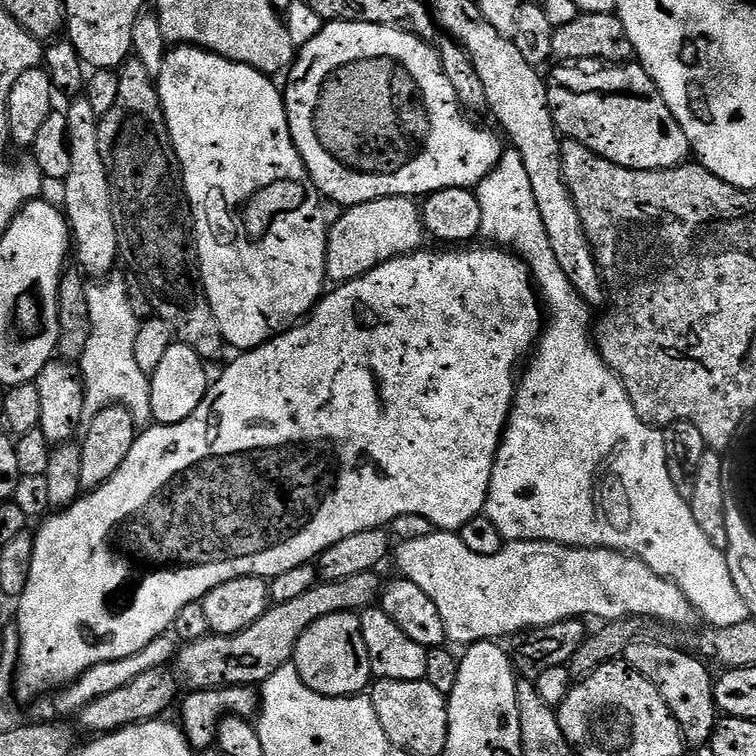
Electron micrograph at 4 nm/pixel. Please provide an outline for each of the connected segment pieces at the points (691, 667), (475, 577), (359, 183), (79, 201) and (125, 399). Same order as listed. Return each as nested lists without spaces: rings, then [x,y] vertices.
[[[635,640],[626,646],[622,659],[662,694],[662,702],[666,702],[670,714],[674,714],[680,732],[684,735],[685,745],[689,749],[707,749],[711,745],[718,719],[716,685],[713,673],[708,673],[709,665],[699,655],[689,652],[684,648],[662,646],[658,642]]]
[[[434,530],[426,538],[399,541],[394,548],[394,560],[395,556],[399,575],[412,580],[414,586],[422,586],[434,606],[438,606],[438,614],[442,614],[446,625],[447,643],[452,646],[477,644],[479,640],[496,642],[501,639],[499,636],[512,638],[530,628],[545,628],[554,622],[588,616],[597,616],[600,622],[647,616],[649,620],[673,626],[685,626],[698,616],[673,580],[654,574],[654,570],[636,556],[615,552],[613,548],[571,548],[541,540],[514,540],[505,543],[498,554],[483,556],[467,548],[455,531]]]
[[[345,20],[325,23],[319,34],[297,51],[296,59],[293,60],[286,79],[288,79],[288,85],[283,85],[282,95],[294,146],[321,197],[345,206],[365,204],[387,196],[423,198],[429,196],[431,192],[437,192],[443,188],[475,189],[476,185],[482,182],[482,178],[486,174],[490,174],[490,170],[494,170],[494,166],[500,160],[500,155],[506,151],[499,135],[496,137],[494,133],[487,132],[484,128],[475,128],[468,121],[471,119],[462,111],[460,101],[454,94],[454,86],[450,86],[450,78],[446,78],[439,51],[429,41],[420,40],[413,32],[404,32],[401,28],[391,28],[381,24],[346,22]]]
[[[76,98],[67,105],[70,122],[70,174],[62,182],[64,204],[62,211],[68,217],[70,240],[74,245],[74,260],[85,277],[104,278],[109,275],[120,256],[118,230],[114,226],[114,210],[110,198],[110,182],[98,150],[100,117],[94,114],[87,98]]]
[[[114,277],[95,281],[87,287],[90,339],[80,359],[80,372],[84,381],[83,420],[87,424],[110,405],[123,404],[129,408],[137,427],[142,428],[152,420],[152,381],[135,357],[134,345],[140,320],[135,316],[129,300],[128,282]]]

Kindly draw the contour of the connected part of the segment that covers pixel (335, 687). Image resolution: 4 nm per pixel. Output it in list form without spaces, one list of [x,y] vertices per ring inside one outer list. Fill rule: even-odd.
[[[338,612],[318,618],[318,622],[302,634],[294,663],[302,682],[323,696],[358,696],[374,680],[370,654],[366,654],[366,642],[362,639],[360,618],[354,612]]]

